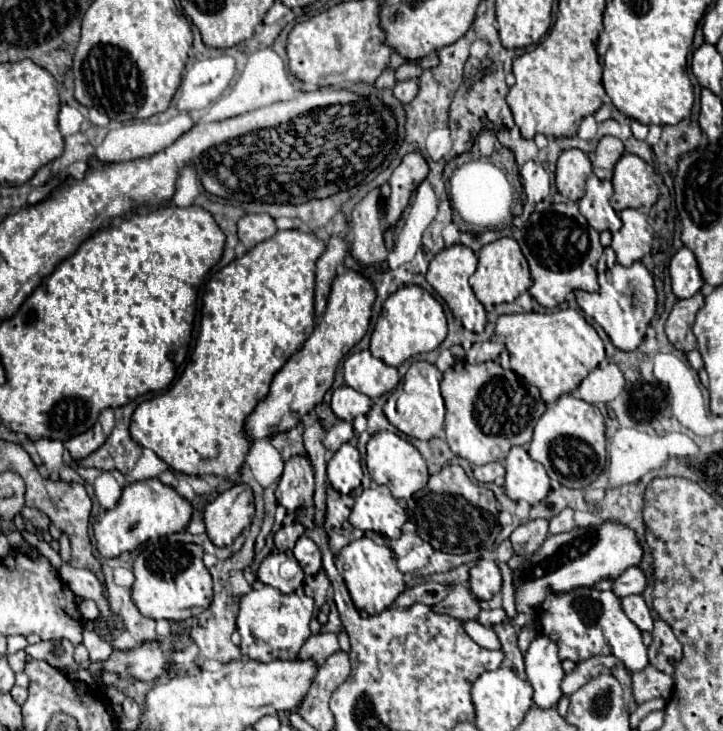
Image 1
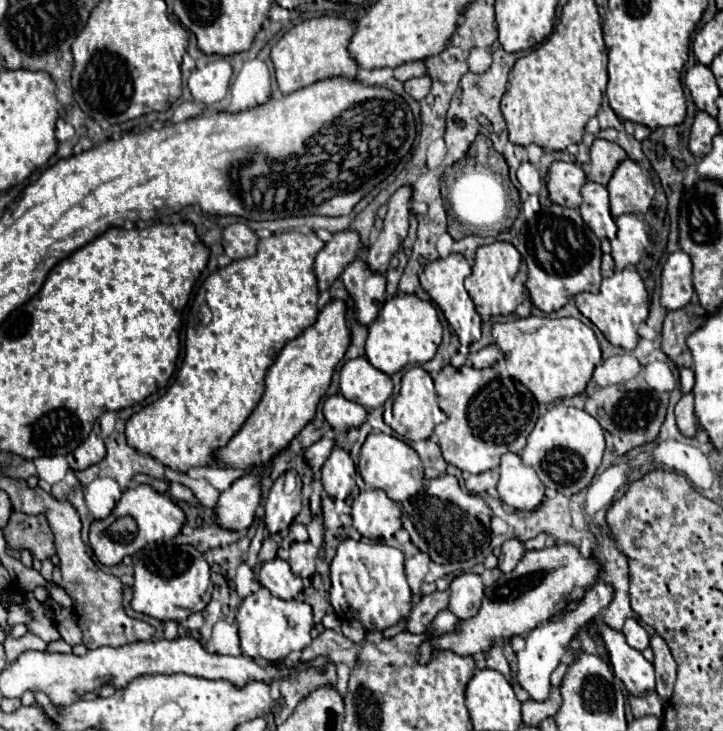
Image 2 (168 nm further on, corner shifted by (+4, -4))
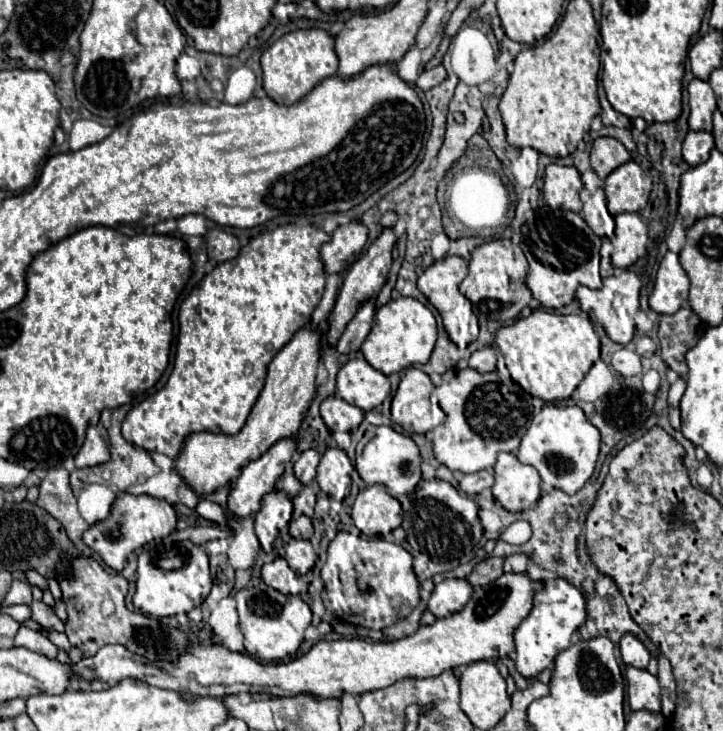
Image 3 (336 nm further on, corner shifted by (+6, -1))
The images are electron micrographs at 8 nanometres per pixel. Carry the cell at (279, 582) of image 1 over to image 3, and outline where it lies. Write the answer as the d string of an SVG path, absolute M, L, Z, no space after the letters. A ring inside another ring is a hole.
M282 557L262 567L262 581L284 595L302 595L308 589L308 579L294 573Z

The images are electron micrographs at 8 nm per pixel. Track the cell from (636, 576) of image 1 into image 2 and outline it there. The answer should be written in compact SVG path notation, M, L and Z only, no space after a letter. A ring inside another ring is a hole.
M594 582L590 588L586 588L584 596L578 600L578 606L570 612L564 612L556 622L544 622L538 624L528 636L526 636L526 648L518 652L518 672L516 678L520 686L530 694L532 700L546 700L550 694L550 674L558 668L562 662L562 656L568 652L570 640L580 632L582 626L586 626L590 620L602 614L602 608L610 604L610 586Z

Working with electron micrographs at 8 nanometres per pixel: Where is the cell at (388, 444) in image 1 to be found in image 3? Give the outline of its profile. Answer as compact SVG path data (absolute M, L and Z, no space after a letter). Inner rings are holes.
M374 427L372 431L364 434L356 447L356 471L368 485L374 485L374 483L386 485L392 497L400 497L404 493L414 491L414 487L422 479L420 451L410 437L396 433L392 427Z

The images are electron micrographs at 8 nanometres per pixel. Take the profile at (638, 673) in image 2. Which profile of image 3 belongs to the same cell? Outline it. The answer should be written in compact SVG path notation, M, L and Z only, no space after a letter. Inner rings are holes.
M626 665L626 681L628 681L628 701L630 707L660 711L660 685L658 679L648 669L636 669Z

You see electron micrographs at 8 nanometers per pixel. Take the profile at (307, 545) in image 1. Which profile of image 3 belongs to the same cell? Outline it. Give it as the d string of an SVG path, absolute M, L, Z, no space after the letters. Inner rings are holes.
M292 539L284 549L286 549L286 561L296 573L304 575L304 573L308 573L314 567L316 553L314 553L314 547L312 547L310 541Z

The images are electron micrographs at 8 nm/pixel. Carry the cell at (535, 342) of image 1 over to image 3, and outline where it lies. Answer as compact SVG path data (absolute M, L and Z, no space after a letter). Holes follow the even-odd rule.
M577 300L569 305L563 313L545 308L533 310L528 317L496 331L496 347L502 351L512 379L526 393L544 401L568 399L594 361L601 358L602 341L596 335L596 325L599 324L593 323L579 308Z

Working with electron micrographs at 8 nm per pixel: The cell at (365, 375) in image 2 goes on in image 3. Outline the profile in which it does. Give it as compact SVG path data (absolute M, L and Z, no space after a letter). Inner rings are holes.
M364 357L350 359L338 371L336 393L344 401L360 407L362 411L370 411L378 407L391 391L388 377L376 371Z

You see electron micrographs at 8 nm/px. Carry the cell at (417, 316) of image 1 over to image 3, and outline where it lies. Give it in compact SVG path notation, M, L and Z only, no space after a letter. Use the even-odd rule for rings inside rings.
M398 297L376 311L374 325L360 349L374 369L390 375L412 365L424 365L430 359L436 337L438 327L432 311L414 297Z

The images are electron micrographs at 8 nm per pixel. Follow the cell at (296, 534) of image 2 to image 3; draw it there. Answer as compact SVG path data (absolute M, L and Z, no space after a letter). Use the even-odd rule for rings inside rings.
M302 515L302 517L298 517L298 519L294 519L294 521L290 523L290 535L292 535L292 537L310 539L312 533L314 533L312 521L310 521L310 517L306 517L306 515Z

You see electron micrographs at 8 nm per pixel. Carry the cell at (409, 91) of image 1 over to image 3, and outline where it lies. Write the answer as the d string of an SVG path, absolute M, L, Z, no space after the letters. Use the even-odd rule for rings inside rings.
M438 65L438 67L432 67L432 69L428 69L428 71L422 71L420 77L416 79L416 85L418 85L422 91L428 91L428 89L432 89L434 85L442 83L444 79L446 79L446 69L444 69L442 65Z

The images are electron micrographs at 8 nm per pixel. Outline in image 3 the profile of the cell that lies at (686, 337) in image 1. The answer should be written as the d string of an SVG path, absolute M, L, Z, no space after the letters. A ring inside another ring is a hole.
M682 307L674 315L662 315L660 319L660 351L664 363L674 369L680 377L688 377L688 365L684 361L684 353L696 345L696 341L702 335L702 321L700 317L690 309Z

